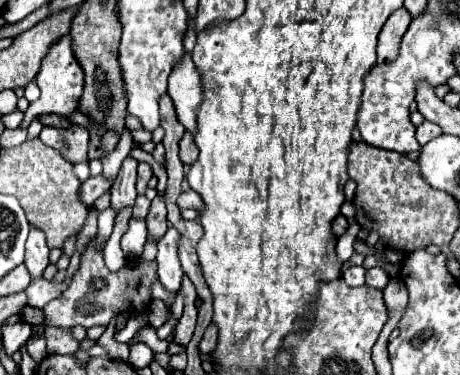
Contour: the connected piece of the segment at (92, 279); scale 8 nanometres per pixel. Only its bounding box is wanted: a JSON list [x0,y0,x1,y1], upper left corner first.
[45,240,157,328]

